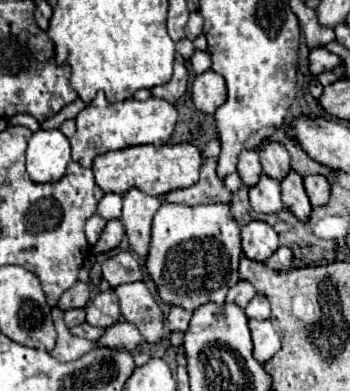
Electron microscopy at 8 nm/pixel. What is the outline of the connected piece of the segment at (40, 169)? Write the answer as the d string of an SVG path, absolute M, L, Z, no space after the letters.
M60 129L32 135L26 151L26 169L32 181L54 183L60 181L70 163L70 141Z

